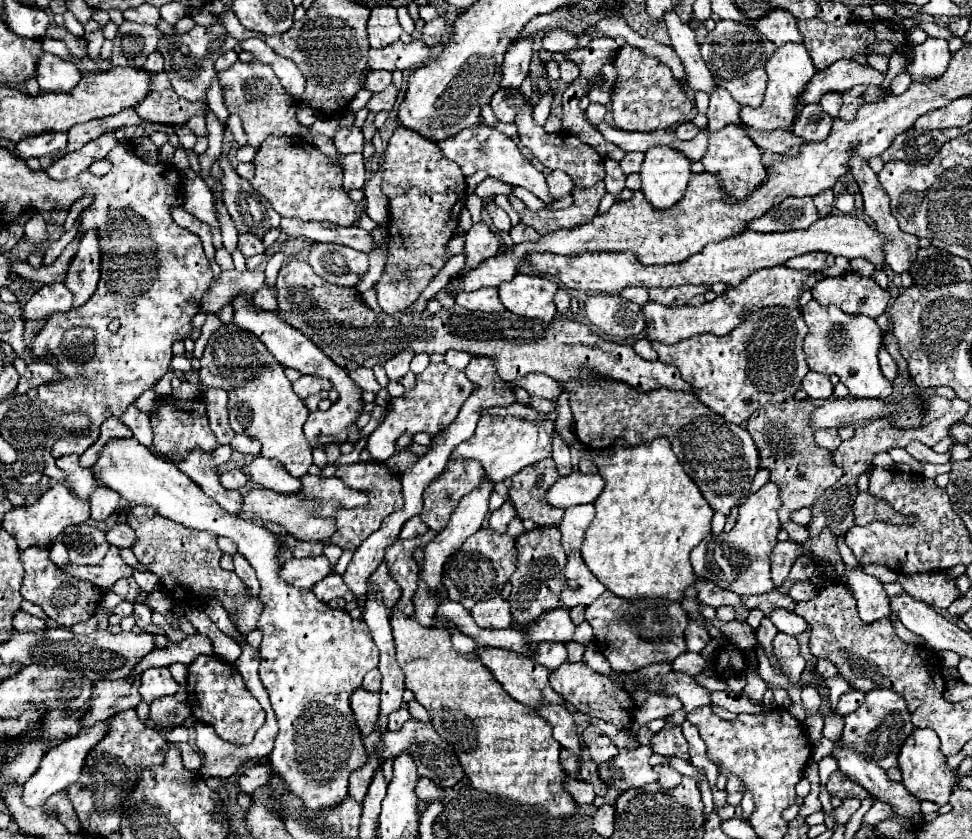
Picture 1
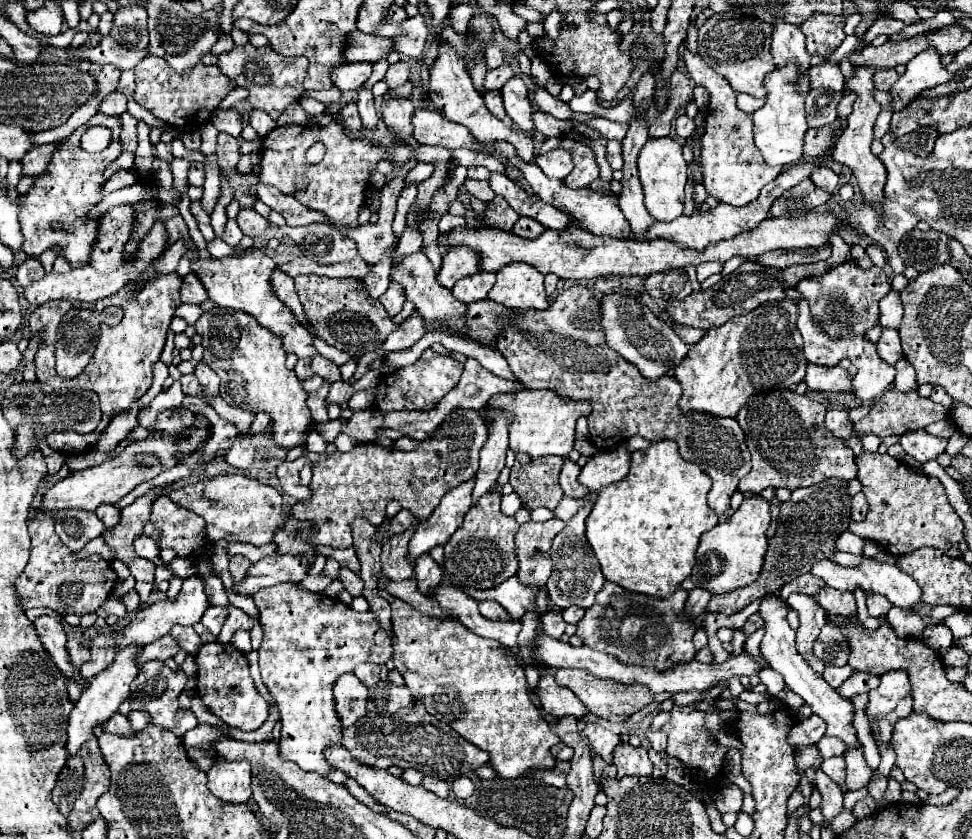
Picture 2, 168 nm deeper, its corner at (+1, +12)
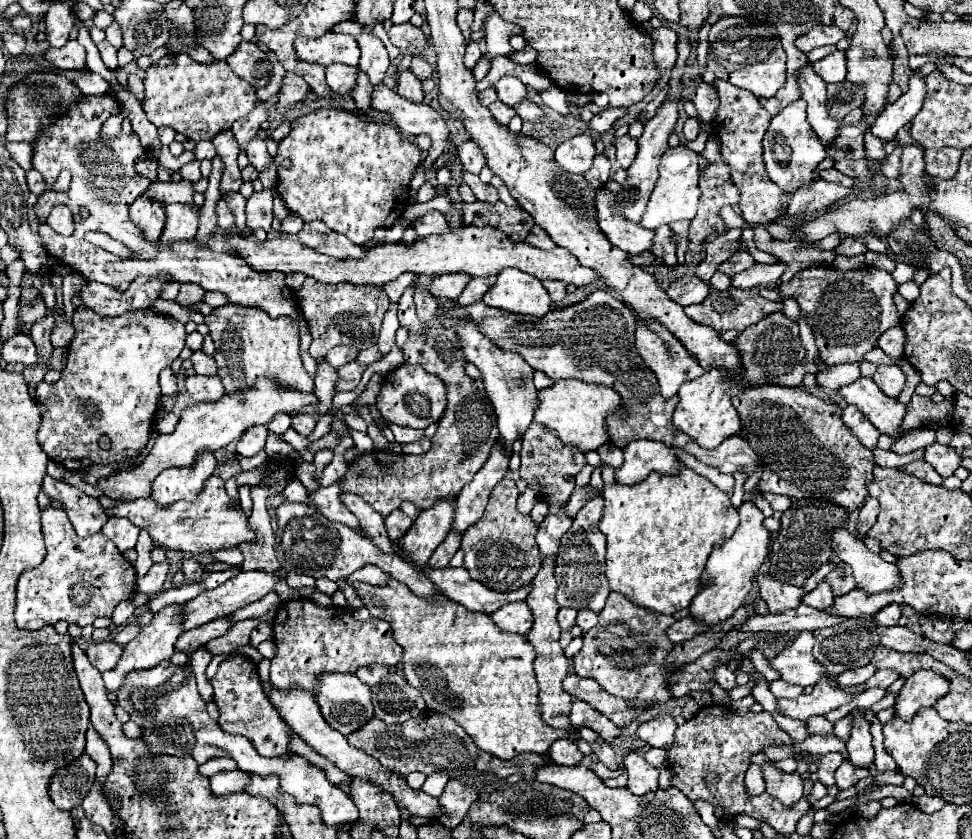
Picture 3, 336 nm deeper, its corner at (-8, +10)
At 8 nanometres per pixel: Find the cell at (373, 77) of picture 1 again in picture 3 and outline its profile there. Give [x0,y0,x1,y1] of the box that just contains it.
[326,64,358,94]

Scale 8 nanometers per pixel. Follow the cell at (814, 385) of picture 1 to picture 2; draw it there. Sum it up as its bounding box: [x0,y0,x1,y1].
[805,364,853,392]

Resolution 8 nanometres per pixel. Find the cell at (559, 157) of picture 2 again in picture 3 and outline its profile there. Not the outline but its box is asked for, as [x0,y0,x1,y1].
[554,134,596,174]

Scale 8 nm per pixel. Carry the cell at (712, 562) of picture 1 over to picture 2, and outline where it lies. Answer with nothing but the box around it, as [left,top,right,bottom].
[691,496,771,596]

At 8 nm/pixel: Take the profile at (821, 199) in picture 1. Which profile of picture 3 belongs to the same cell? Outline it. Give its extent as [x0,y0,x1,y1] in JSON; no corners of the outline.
[820,168,854,186]

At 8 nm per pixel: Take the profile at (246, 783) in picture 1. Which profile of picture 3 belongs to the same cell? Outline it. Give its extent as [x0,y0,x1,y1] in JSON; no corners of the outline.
[210,770,250,796]

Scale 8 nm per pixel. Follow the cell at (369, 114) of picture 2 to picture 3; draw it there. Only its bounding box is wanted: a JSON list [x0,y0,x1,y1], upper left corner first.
[356,34,390,86]

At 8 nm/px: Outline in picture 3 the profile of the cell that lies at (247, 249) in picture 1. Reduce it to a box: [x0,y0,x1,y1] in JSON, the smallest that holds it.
[246,188,272,230]

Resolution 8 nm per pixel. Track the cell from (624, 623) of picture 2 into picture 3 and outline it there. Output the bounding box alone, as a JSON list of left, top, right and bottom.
[574,592,680,702]

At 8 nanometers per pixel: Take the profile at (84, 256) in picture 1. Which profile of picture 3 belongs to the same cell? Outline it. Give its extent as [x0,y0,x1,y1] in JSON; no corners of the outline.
[130,194,164,242]

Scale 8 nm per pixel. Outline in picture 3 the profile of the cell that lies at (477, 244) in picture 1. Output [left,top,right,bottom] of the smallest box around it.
[432,274,472,300]

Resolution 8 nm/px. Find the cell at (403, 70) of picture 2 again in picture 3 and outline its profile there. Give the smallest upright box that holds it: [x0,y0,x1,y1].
[410,56,432,80]

